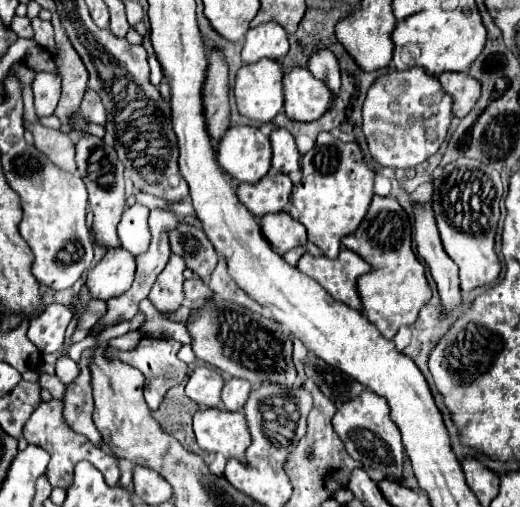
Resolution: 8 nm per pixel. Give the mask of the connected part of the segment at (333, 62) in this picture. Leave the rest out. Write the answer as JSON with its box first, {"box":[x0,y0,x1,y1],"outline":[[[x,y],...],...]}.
{"box":[308,48,340,94],"outline":[[[328,48],[318,50],[318,52],[314,52],[310,56],[308,70],[318,80],[324,80],[332,88],[334,94],[340,90],[340,64],[338,64],[334,52],[330,52]]]}

